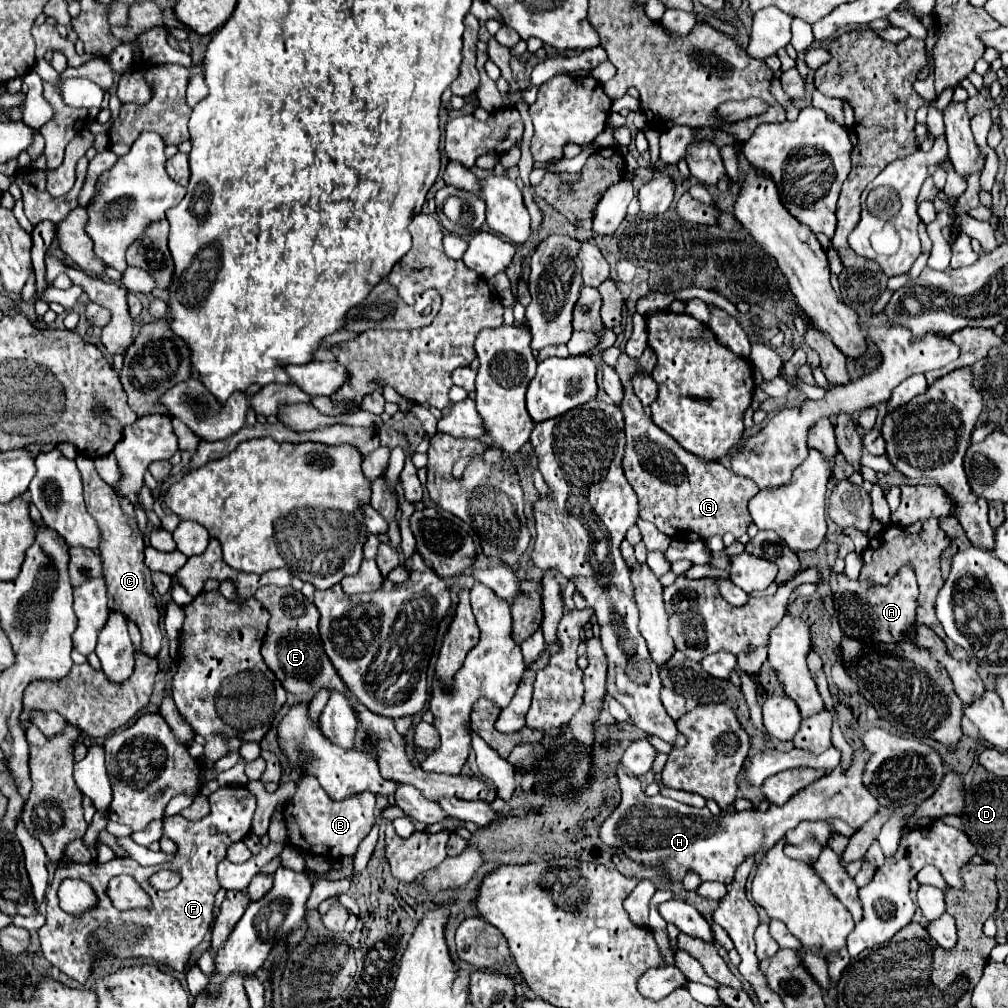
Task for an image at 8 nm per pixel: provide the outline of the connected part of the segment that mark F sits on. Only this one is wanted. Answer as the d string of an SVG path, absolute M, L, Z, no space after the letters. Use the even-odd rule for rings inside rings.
M218 788L214 794L210 794L210 804L212 812L198 822L184 820L182 816L164 820L164 834L178 846L176 857L170 862L142 868L132 858L114 858L106 864L74 862L66 868L58 868L46 890L46 924L38 930L46 960L70 978L84 984L92 974L92 942L96 940L98 944L106 944L108 956L150 958L158 964L166 964L178 972L184 972L194 948L202 942L214 922L214 894L220 890L216 868L226 858L226 848L242 840L250 832L250 822L256 810L256 796L248 788ZM160 868L180 870L182 882L172 892L160 892L148 884L148 878ZM120 874L130 874L148 892L152 908L122 912L112 906L106 894L106 886L110 878ZM64 878L80 878L94 886L98 894L98 906L92 912L84 914L84 918L70 918L58 906L56 892Z

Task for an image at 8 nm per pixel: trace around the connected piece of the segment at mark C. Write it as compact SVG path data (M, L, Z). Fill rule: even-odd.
M82 454L76 456L76 466L82 474L84 484L84 498L88 512L94 516L102 530L102 546L100 556L104 558L104 580L106 580L106 596L108 596L108 608L122 612L130 620L134 620L142 634L142 654L148 654L150 658L158 658L160 646L162 646L162 630L160 630L160 610L156 606L154 598L154 586L150 578L150 570L144 564L144 540L138 530L138 524L134 518L126 516L120 510L120 500L112 486L108 486L96 472L94 460L84 458Z

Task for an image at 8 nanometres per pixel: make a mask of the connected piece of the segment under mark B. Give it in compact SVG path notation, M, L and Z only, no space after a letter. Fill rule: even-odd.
M310 774L300 776L296 786L298 786L296 794L284 806L288 844L296 846L296 848L304 848L304 852L322 854L328 858L332 858L336 854L336 860L354 856L358 844L364 840L364 836L370 832L370 828L374 826L374 820L376 820L374 794L366 790L360 794L352 794L344 802L332 802L326 796L326 792L318 786L316 778L312 778Z

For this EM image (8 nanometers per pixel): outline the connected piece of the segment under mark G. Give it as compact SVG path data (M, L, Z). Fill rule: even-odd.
M622 354L616 372L624 384L624 422L626 422L626 454L624 454L624 474L630 486L634 488L640 502L640 518L652 522L660 532L672 540L706 540L714 534L724 536L732 532L736 538L746 534L750 524L748 502L758 494L758 486L748 480L732 474L720 462L704 462L702 458L692 456L684 450L672 436L660 430L652 418L646 414L644 406L632 392L632 376L638 364Z

